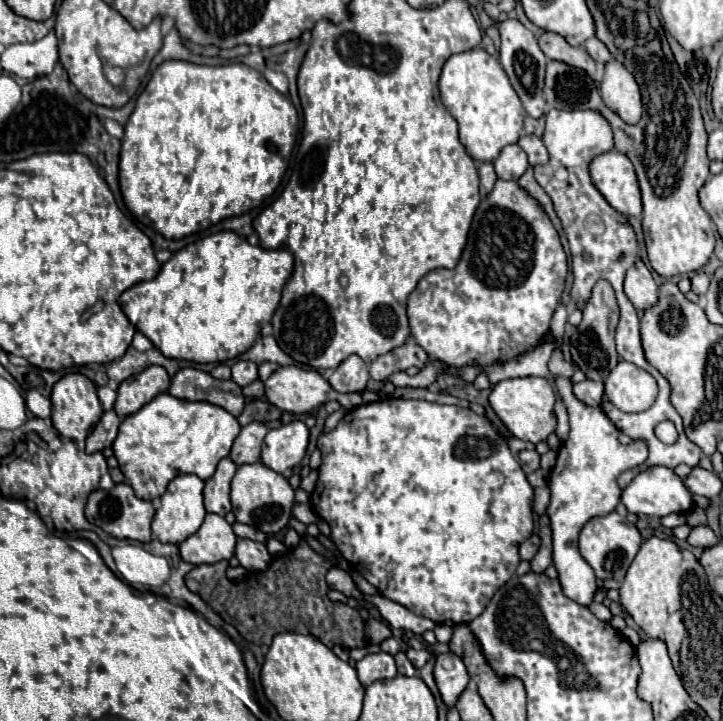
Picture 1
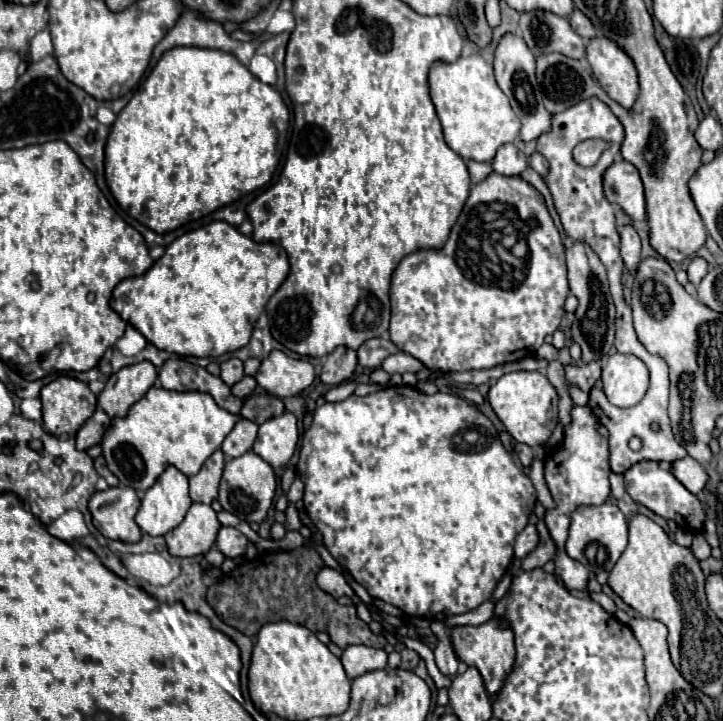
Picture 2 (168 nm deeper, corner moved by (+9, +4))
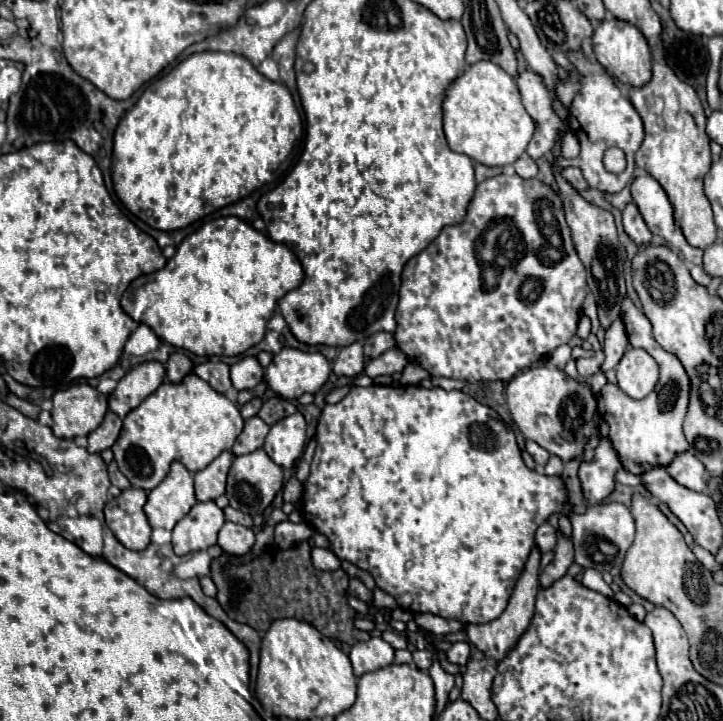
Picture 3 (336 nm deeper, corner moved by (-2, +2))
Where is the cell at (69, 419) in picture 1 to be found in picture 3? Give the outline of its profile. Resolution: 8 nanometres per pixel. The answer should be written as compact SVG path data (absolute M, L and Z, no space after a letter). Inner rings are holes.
M75 384L51 398L53 434L57 438L87 436L93 432L107 412L107 396L89 384Z

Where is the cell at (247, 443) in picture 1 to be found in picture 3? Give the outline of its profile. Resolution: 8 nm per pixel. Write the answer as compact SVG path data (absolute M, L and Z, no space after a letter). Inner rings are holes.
M253 416L253 418L245 420L245 428L239 434L239 438L235 440L233 448L231 448L233 454L235 456L241 456L241 454L255 452L257 448L263 446L267 432L269 432L269 426L259 416Z

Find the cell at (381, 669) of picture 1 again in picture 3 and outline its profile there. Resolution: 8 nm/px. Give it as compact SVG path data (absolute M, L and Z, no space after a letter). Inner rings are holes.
M369 638L367 642L355 642L351 646L349 658L353 664L355 676L363 676L365 672L379 670L383 666L393 664L395 650L383 638Z

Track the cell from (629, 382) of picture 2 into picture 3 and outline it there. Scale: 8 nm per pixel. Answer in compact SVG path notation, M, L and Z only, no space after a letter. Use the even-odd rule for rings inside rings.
M629 348L617 364L619 388L635 400L645 398L655 388L657 380L657 362L641 348Z

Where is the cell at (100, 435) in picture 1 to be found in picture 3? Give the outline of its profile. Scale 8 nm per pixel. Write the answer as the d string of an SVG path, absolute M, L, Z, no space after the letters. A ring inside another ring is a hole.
M107 412L101 426L89 434L87 450L89 452L103 452L103 450L111 448L115 444L115 440L119 438L121 426L123 426L123 420L115 412Z

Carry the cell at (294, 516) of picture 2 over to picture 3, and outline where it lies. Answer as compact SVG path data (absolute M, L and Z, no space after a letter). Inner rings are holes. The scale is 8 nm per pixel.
M313 548L311 556L313 556L313 566L317 570L337 570L337 568L341 568L341 560L329 550Z

